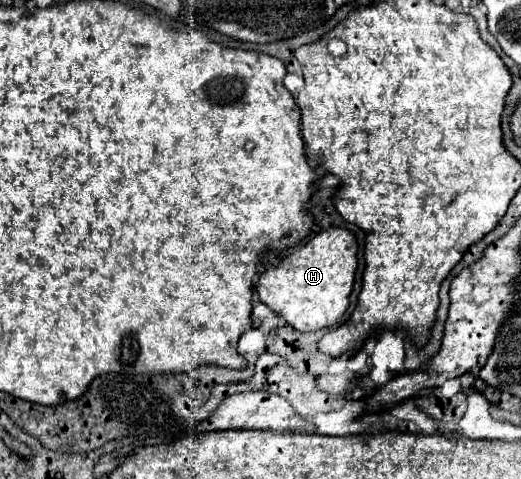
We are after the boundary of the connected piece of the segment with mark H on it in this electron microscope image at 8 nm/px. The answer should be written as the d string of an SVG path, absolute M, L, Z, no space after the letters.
M328 227L306 245L286 255L274 269L260 275L256 293L264 305L276 311L298 331L320 331L334 327L350 305L354 273L358 267L356 239L348 229Z

